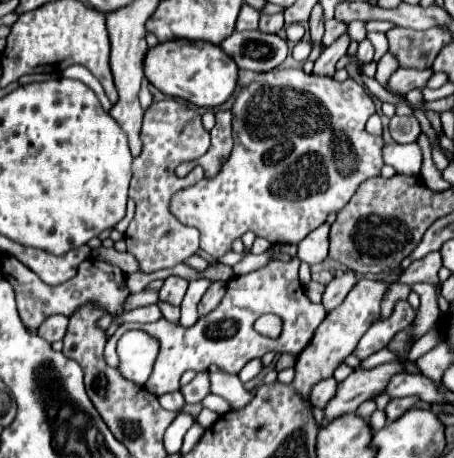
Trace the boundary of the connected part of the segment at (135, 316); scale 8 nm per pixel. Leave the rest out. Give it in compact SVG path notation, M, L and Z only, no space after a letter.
M147 305L147 307L139 307L139 309L133 309L125 315L115 317L111 326L107 331L107 340L115 333L116 326L120 326L125 322L139 322L139 323L149 323L149 321L157 321L161 319L161 311L157 305Z

